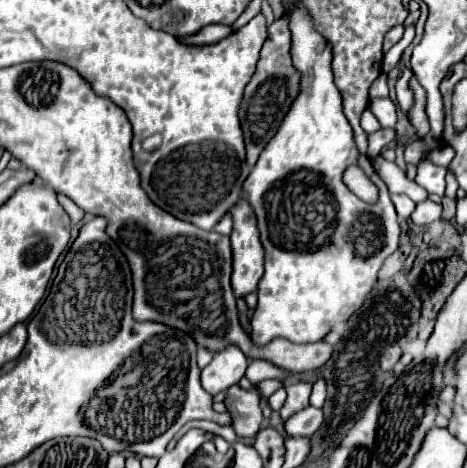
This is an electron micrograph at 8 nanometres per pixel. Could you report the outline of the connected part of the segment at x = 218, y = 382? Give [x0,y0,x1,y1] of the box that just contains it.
[201,347,247,395]

